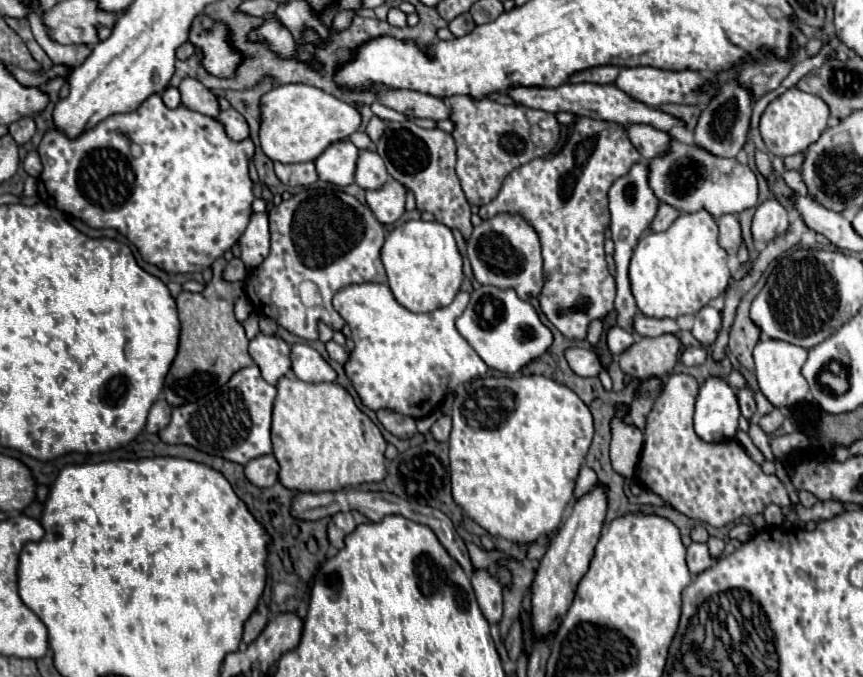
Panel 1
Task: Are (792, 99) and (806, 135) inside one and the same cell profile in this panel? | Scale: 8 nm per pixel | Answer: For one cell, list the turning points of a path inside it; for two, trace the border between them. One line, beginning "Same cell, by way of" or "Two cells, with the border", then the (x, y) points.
Same cell, by way of (801, 107)

